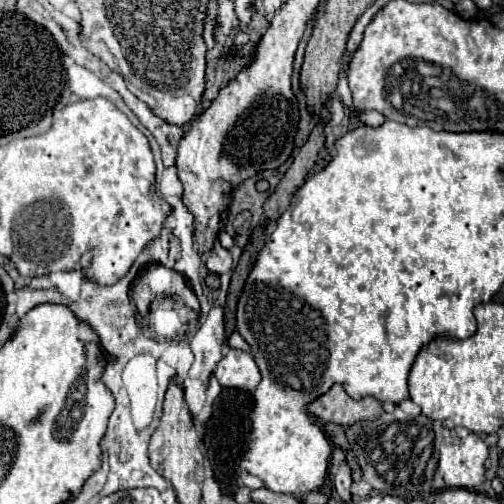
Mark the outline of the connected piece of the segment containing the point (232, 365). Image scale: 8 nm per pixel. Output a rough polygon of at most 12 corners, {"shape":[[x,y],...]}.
{"shape":[[230,349],[214,369],[222,387],[254,391],[262,379],[254,357]]}

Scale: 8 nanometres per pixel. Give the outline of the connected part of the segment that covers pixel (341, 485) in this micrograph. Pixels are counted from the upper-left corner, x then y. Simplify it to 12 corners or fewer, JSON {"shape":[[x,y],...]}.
{"shape":[[342,469],[334,475],[334,489],[344,503],[350,503],[350,469]]}

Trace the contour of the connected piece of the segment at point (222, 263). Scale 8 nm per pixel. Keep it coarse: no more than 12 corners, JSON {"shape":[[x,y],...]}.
{"shape":[[218,241],[206,261],[216,273],[228,273],[232,257]]}

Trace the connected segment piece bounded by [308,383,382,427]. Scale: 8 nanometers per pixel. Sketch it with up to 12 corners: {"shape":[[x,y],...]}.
{"shape":[[342,385],[308,405],[322,421],[352,425],[382,413],[376,397],[354,401]]}

